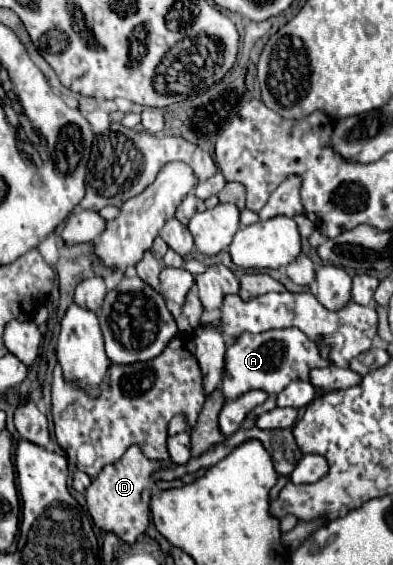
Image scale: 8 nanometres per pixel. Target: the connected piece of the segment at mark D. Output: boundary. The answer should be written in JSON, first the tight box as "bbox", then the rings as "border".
{"bbox":[87,444,187,544],"border":[[[137,444],[129,446],[127,452],[121,456],[119,462],[105,466],[87,488],[87,508],[93,516],[95,526],[99,526],[103,532],[113,532],[127,544],[133,544],[147,528],[149,524],[149,500],[151,490],[155,486],[155,480],[173,480],[187,474],[187,466],[179,466],[173,462],[159,462],[149,460],[143,456],[141,448]]]}

